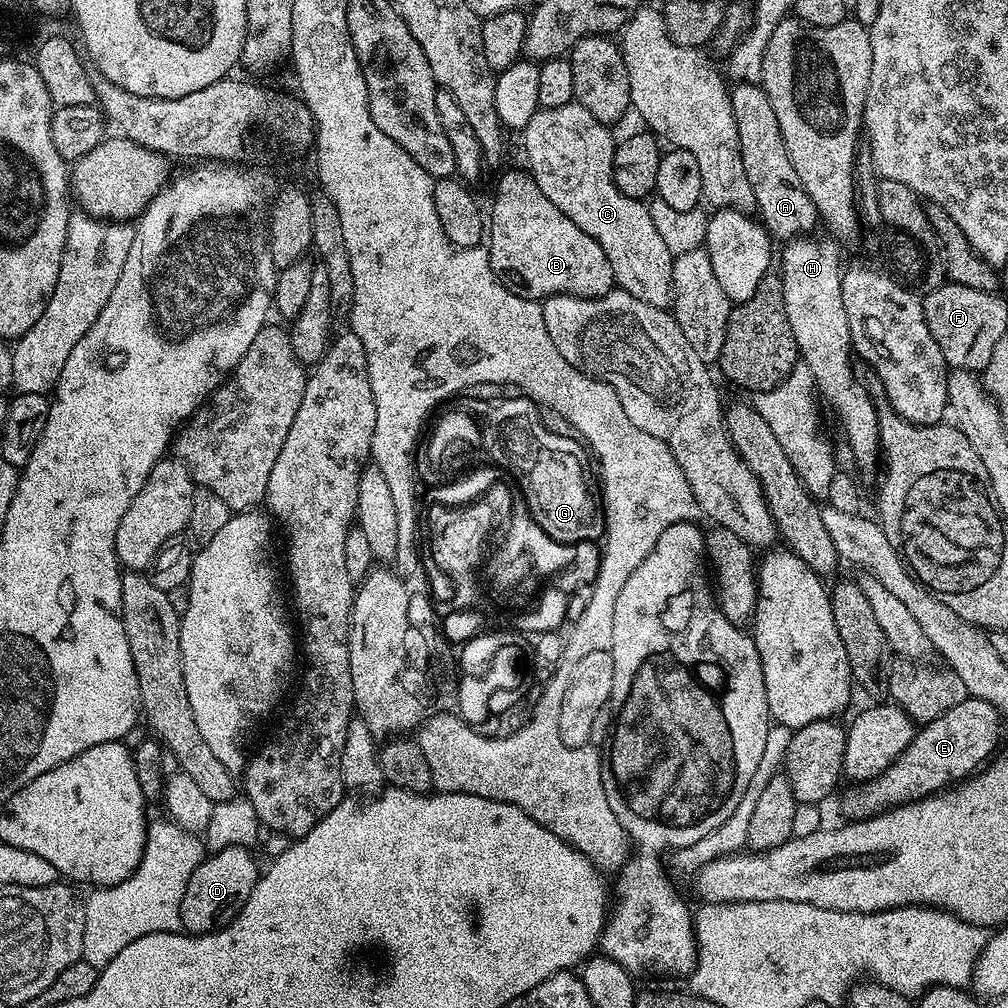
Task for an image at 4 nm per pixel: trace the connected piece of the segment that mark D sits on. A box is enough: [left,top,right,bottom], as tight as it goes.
[180,846,262,936]

